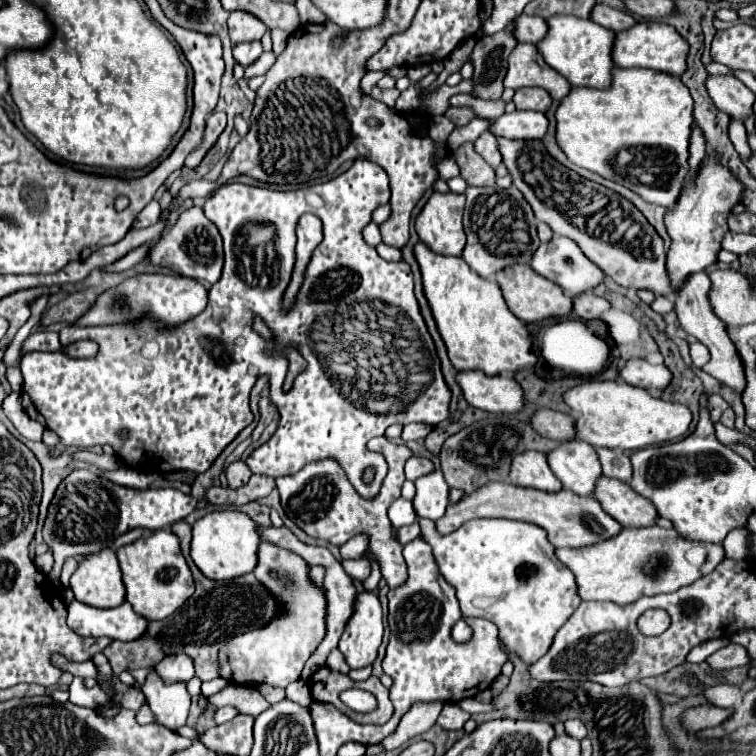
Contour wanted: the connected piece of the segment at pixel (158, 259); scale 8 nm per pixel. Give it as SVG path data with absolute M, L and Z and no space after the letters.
M193 206L183 210L177 222L165 234L161 234L161 238L149 248L147 258L151 264L171 268L177 274L215 284L223 270L223 240L217 226L203 214L203 208Z

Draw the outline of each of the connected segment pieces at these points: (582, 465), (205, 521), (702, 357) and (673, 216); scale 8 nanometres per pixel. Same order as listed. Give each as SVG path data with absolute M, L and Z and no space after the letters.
M581 440L561 442L555 450L547 452L547 462L563 488L581 496L591 496L593 486L601 476L595 448Z
M217 510L199 518L193 524L191 558L207 578L229 580L253 572L257 564L257 546L259 546L259 534L255 530L255 522L243 512Z
M697 342L691 346L691 358L693 358L693 366L701 368L703 364L709 362L709 350L701 342Z
M707 158L697 176L685 184L677 206L665 214L667 232L671 236L671 248L667 252L667 276L673 292L677 292L691 274L701 272L717 262L721 238L725 232L729 232L725 218L731 212L731 206L737 204L737 194L741 194L741 182L737 182L733 174L729 174L729 170L719 166L715 160Z

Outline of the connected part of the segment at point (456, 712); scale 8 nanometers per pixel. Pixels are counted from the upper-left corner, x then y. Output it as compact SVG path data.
M446 703L439 714L437 724L445 730L461 730L469 720L469 714L462 710L457 703Z

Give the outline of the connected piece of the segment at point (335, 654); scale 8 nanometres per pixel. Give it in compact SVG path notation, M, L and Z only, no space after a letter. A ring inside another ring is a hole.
M339 648L331 650L331 654L327 656L327 666L333 668L333 670L337 670L337 672L341 672L341 674L347 674L351 670L347 666L347 662L345 662L345 656L339 652Z

